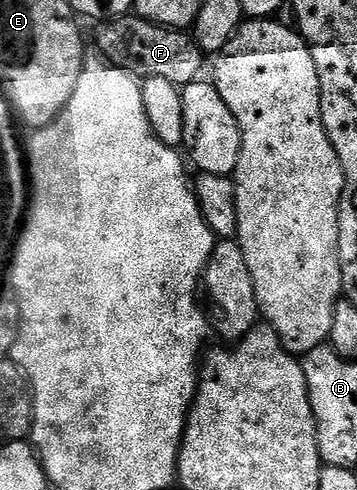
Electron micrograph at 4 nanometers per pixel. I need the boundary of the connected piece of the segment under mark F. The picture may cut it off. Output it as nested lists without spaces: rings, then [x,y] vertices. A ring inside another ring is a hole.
[[[121,17],[105,22],[96,35],[96,47],[101,56],[113,67],[130,71],[141,80],[166,77],[176,87],[184,88],[201,78],[206,56],[191,34],[175,27],[160,27],[148,19]]]

